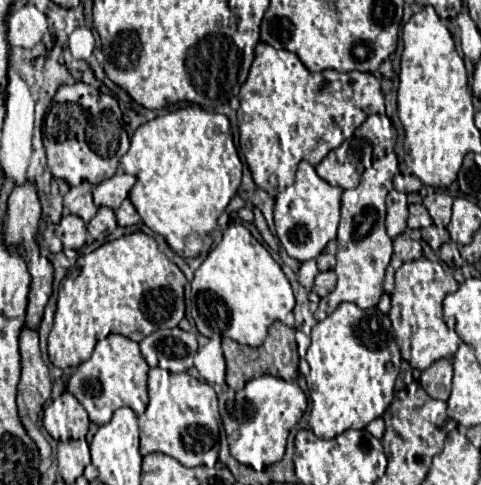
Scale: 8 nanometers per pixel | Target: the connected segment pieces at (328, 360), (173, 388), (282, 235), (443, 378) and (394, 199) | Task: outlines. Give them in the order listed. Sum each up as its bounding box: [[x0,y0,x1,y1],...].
[[307,304,402,440],[139,368,219,466],[275,160,343,262],[421,360,453,400],[387,190,407,238]]

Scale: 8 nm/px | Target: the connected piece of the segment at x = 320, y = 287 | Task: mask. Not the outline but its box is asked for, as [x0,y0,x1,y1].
[313,270,337,298]

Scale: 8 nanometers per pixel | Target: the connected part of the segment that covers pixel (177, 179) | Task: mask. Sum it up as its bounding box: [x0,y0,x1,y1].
[119,106,243,258]

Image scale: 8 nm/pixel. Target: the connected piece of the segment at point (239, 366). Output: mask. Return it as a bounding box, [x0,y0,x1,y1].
[223,322,299,392]

